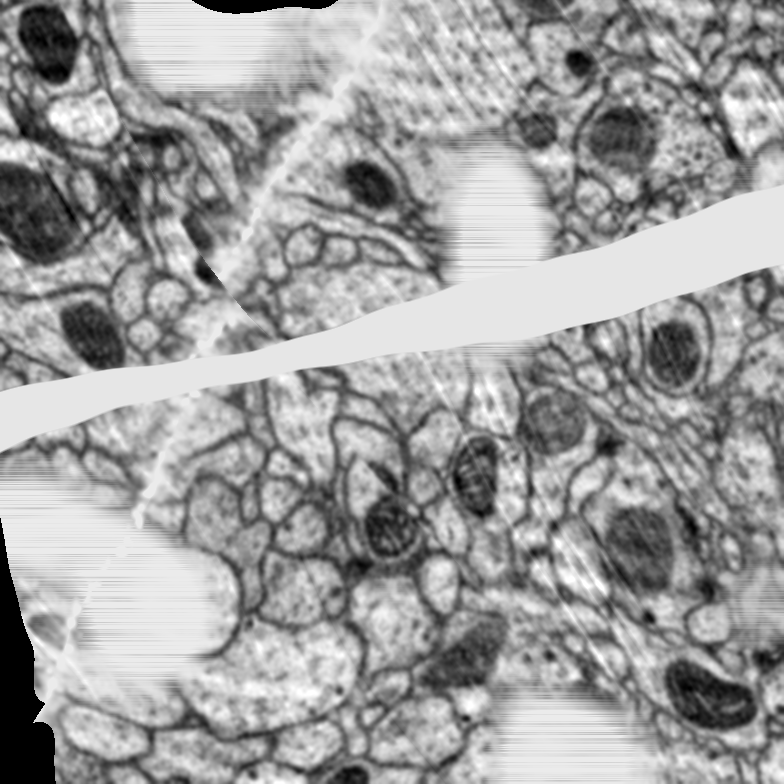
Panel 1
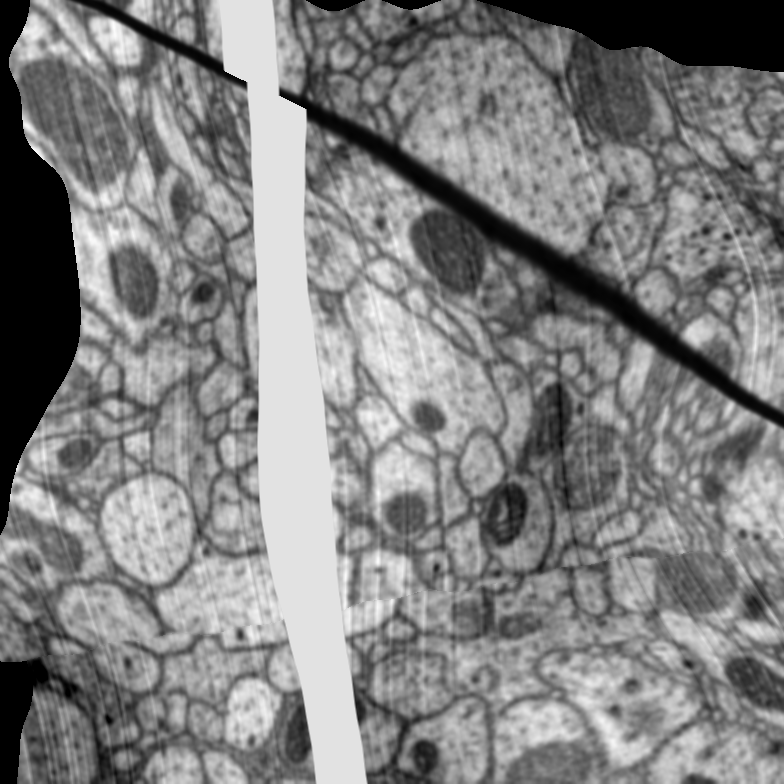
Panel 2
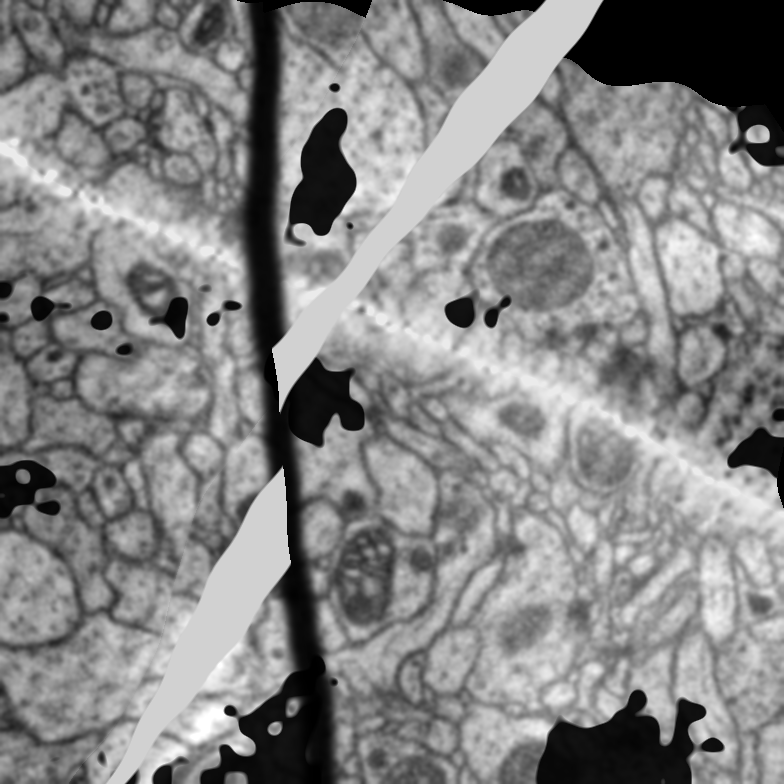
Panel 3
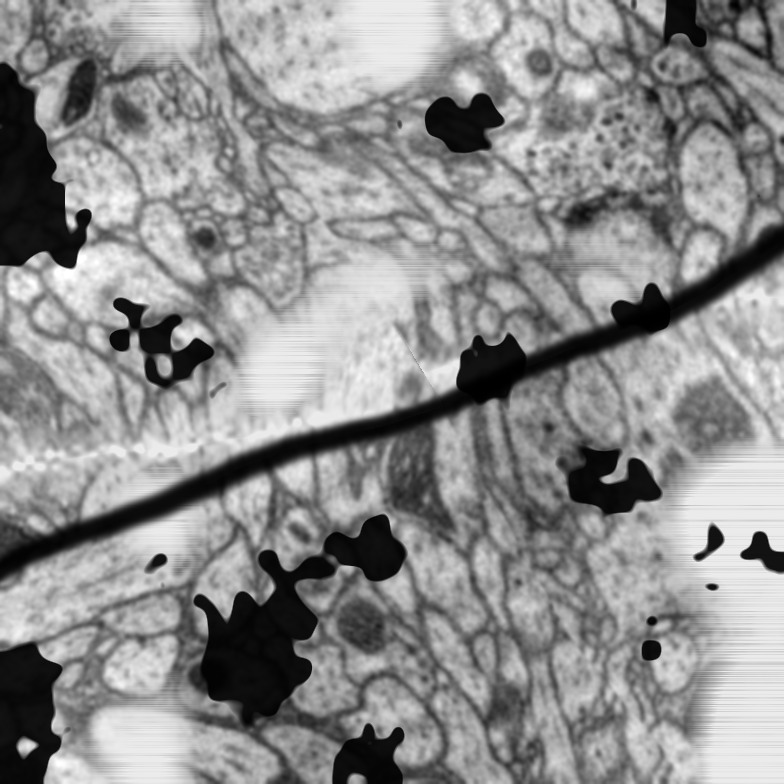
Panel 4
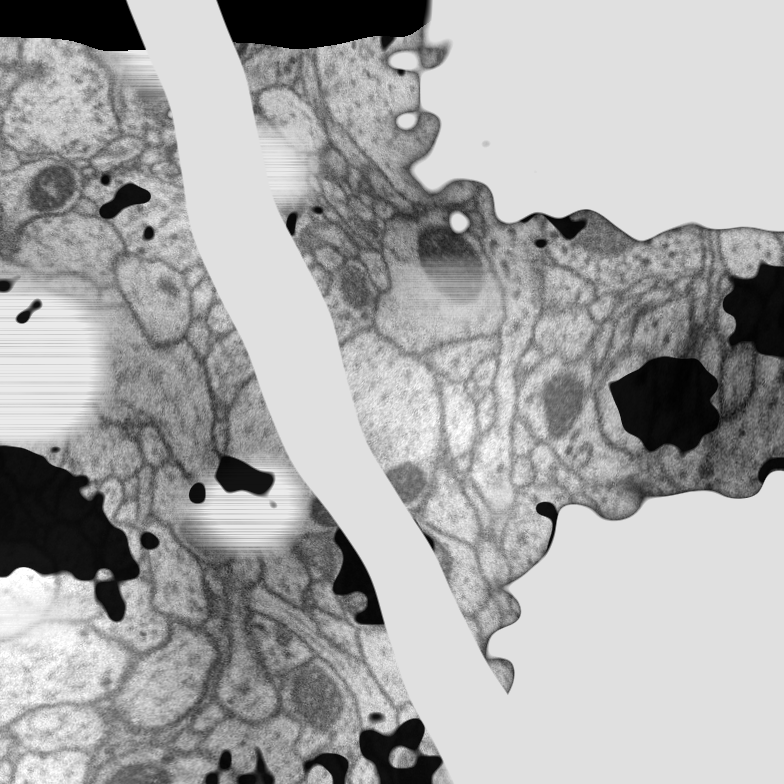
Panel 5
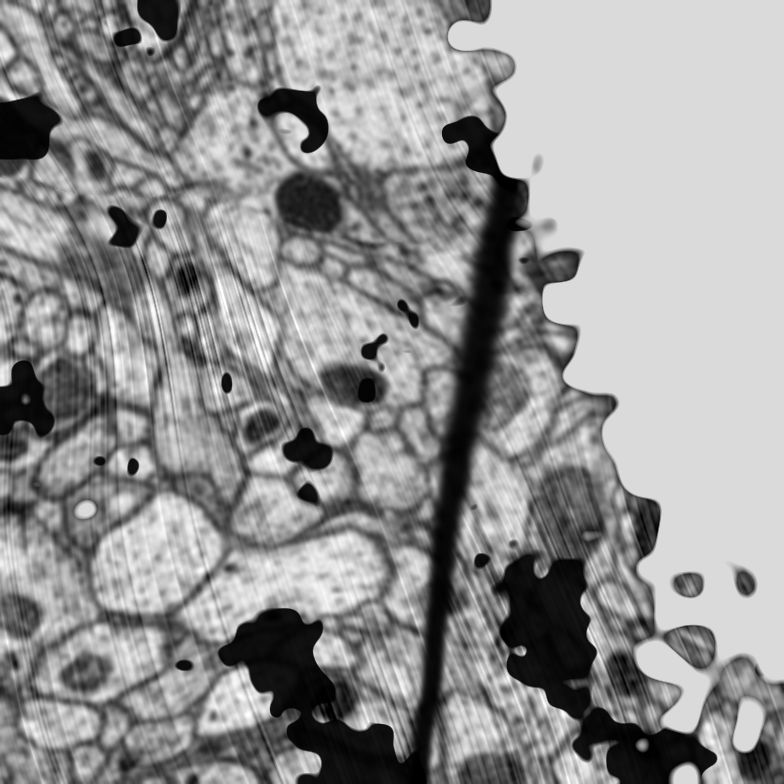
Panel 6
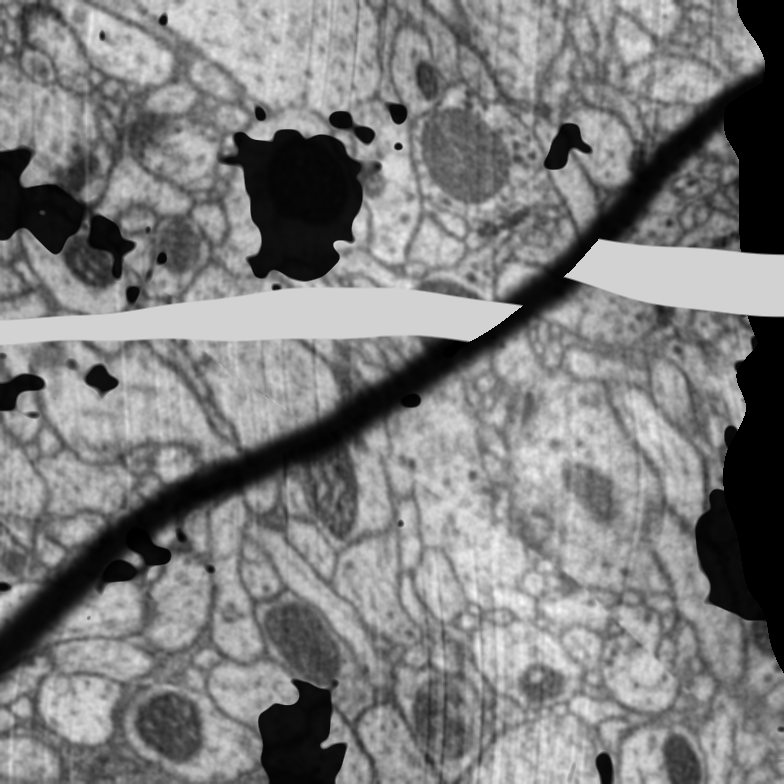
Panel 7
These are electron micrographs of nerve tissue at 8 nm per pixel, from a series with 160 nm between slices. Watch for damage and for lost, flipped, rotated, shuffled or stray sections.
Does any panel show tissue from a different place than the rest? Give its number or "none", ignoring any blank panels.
none

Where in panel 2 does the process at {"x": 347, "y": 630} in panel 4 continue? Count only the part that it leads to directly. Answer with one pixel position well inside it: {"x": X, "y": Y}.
{"x": 537, "y": 620}

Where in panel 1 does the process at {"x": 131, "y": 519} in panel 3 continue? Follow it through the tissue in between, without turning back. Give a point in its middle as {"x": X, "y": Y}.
{"x": 307, "y": 530}

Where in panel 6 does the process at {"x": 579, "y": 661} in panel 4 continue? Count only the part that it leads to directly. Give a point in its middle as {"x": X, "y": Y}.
{"x": 626, "y": 670}

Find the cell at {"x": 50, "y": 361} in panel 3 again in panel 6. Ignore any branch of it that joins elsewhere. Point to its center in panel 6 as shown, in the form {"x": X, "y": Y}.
{"x": 189, "y": 287}

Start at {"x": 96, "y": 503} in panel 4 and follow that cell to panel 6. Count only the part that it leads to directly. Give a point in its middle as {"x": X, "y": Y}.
{"x": 156, "y": 562}

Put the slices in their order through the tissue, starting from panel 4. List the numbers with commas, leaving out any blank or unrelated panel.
4, 5, 7, 3, 1, 2, 6

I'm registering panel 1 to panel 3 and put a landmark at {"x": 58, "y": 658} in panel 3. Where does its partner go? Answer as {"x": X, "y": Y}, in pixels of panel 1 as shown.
{"x": 209, "y": 662}

